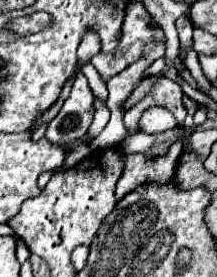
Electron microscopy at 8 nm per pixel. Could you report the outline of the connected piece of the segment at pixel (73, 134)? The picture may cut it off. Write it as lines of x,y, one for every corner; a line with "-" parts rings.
78,71
78,75
74,77
70,97
64,101
62,109
48,123
46,129
46,139
50,139
50,143
70,147
70,153
64,161
66,169
78,165
88,155
88,147
80,139
88,133
88,127
92,123
92,115
94,115
92,103
94,103
94,95
88,87
88,81
84,73

